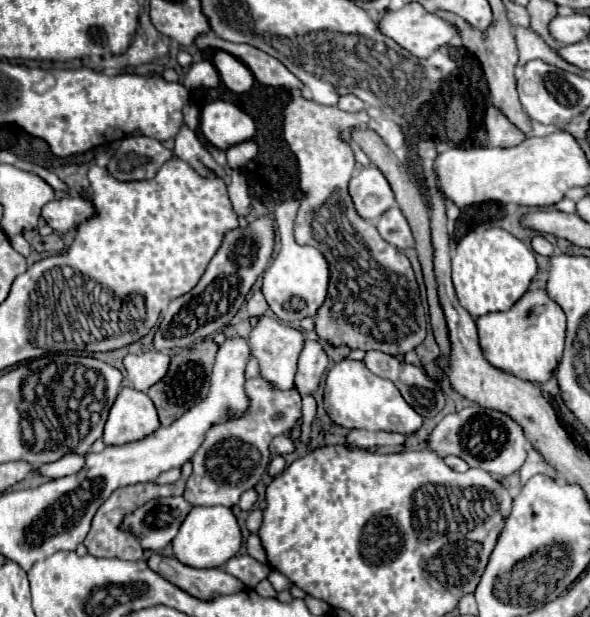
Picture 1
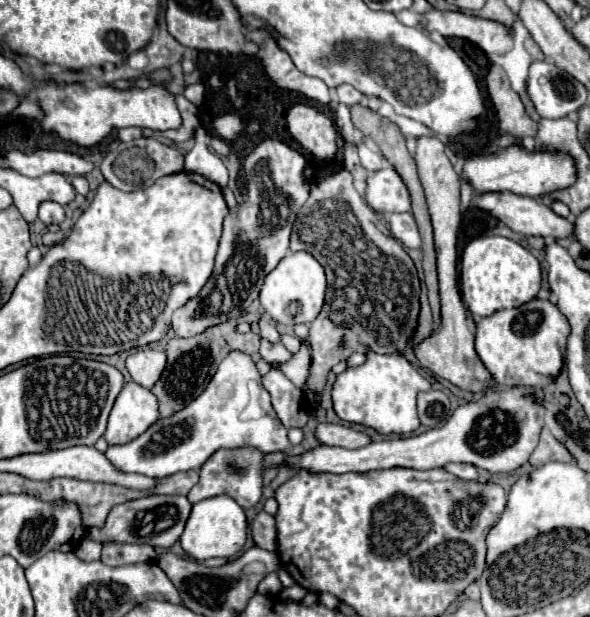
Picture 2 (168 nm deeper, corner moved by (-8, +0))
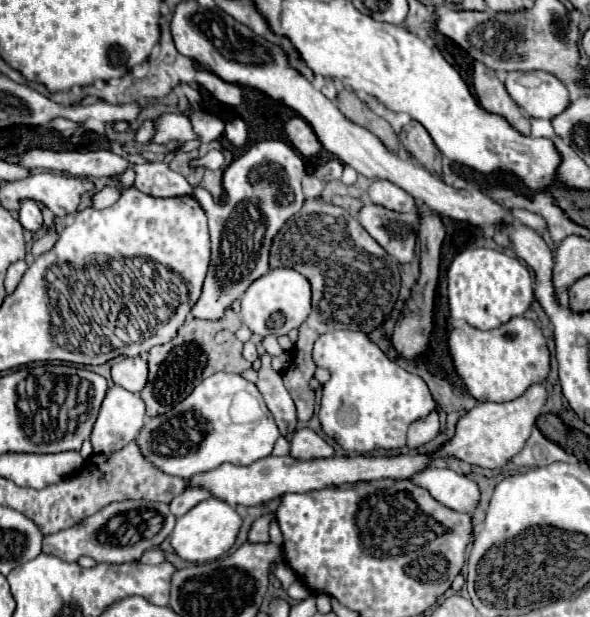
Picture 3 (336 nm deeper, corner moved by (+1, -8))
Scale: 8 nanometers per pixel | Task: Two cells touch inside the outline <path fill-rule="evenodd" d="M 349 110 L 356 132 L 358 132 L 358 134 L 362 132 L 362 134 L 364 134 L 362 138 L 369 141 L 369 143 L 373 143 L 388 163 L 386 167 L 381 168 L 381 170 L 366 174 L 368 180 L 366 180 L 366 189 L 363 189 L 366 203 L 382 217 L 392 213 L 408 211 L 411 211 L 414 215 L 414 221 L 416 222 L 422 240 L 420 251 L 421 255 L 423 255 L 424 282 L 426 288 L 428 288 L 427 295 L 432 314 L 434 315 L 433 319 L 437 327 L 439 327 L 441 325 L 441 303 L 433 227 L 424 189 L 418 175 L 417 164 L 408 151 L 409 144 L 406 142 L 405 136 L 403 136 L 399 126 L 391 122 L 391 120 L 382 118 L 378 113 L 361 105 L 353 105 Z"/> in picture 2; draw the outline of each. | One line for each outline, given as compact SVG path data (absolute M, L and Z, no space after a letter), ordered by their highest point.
M353 105L349 110L356 132L358 132L358 134L362 132L362 134L364 134L362 138L375 145L375 148L377 148L379 152L382 153L382 157L385 158L385 161L387 161L389 165L392 165L392 167L396 169L396 172L398 172L398 175L400 175L400 178L402 178L404 185L406 185L411 200L411 212L414 215L414 221L416 222L422 240L420 251L421 255L423 255L424 282L426 284L426 288L428 288L427 295L430 302L429 304L431 306L432 314L434 315L434 322L437 327L439 327L441 325L441 303L439 295L437 255L435 253L433 227L424 189L418 175L417 164L413 156L411 156L408 151L409 144L406 142L405 136L403 136L399 126L397 126L397 124L394 122L391 122L391 120L382 118L380 115L378 115L378 113L373 112L371 109L368 109L368 107L365 108L361 105Z
M387 164L381 170L366 174L366 203L371 209L385 217L392 213L411 211L411 200L404 182L396 169Z

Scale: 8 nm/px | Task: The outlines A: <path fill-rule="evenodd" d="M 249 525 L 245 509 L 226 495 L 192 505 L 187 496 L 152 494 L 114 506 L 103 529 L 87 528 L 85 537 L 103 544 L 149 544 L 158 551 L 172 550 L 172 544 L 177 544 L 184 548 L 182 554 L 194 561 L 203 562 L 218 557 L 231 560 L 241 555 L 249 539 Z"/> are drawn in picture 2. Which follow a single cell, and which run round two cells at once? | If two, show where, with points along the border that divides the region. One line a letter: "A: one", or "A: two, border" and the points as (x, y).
A: two, border (193, 505), (185, 526), (179, 535), (177, 544)

